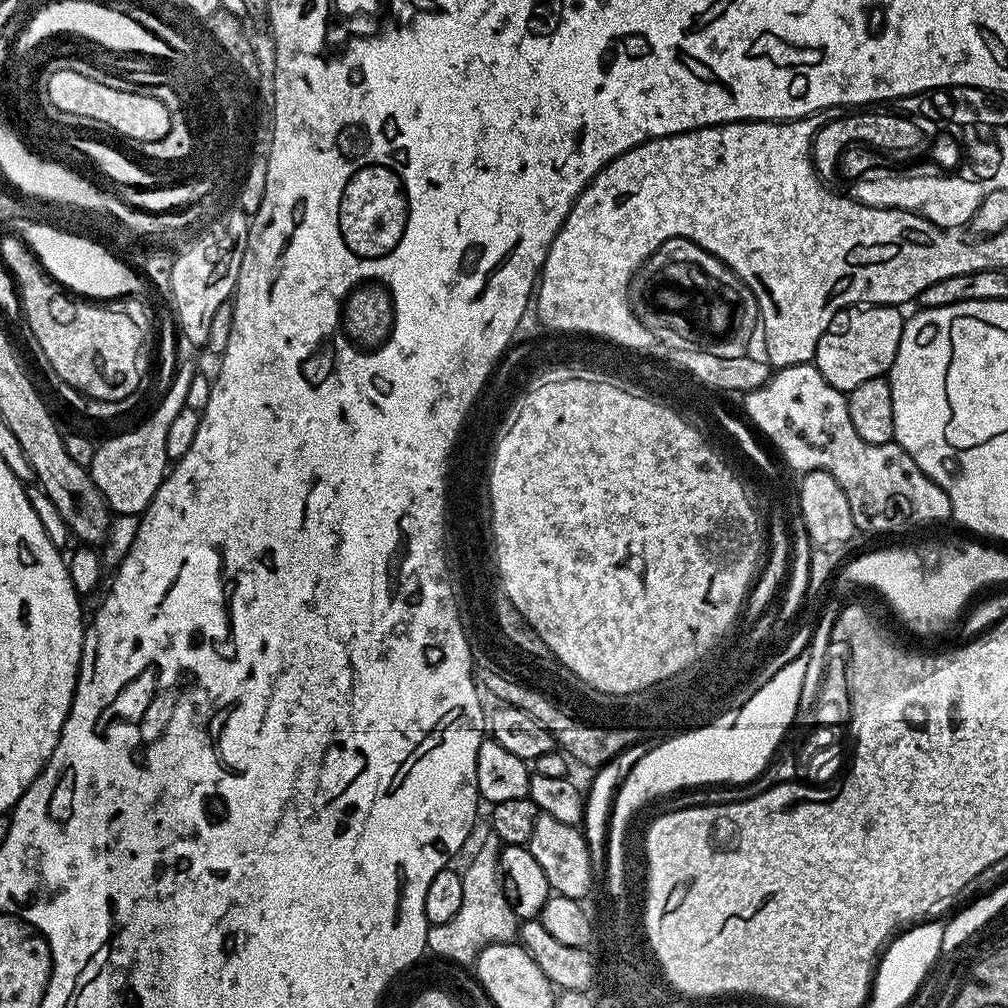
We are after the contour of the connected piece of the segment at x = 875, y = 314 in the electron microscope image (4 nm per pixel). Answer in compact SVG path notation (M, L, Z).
M870 304L843 308L826 326L816 347L816 369L839 392L847 393L870 378L884 376L891 369L900 349L905 313L890 304Z

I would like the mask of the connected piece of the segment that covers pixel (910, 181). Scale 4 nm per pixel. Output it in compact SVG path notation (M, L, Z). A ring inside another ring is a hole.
M870 174L850 184L848 195L859 204L876 209L902 209L924 216L932 224L945 230L958 230L969 225L988 194L983 181L959 174L955 179L940 177L892 178L886 174ZM977 180L977 181L976 181Z

